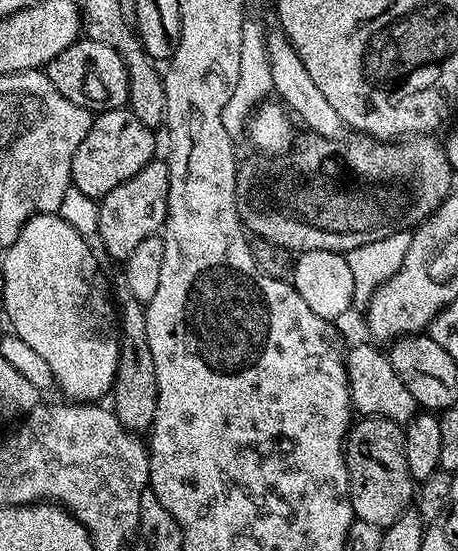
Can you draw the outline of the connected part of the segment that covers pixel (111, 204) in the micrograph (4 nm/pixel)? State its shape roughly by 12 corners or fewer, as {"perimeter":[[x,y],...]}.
{"perimeter":[[153,158],[98,205],[96,239],[124,261],[166,226],[169,166]]}

